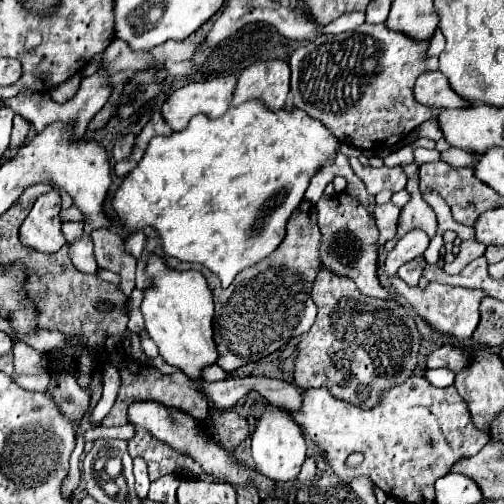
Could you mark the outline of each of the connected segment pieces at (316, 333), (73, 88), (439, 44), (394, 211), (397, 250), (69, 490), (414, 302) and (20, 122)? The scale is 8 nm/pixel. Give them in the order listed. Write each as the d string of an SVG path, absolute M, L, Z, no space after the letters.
M319 271L313 283L311 297L319 311L317 321L297 345L295 385L325 387L333 397L371 409L387 389L411 377L419 351L417 325L405 305L365 297L349 277L325 271Z
M77 75L77 77L73 77L71 81L67 81L67 83L63 83L63 85L57 85L57 87L51 91L53 101L69 101L69 99L77 93L81 79L83 79L83 77Z
M437 29L437 33L431 37L431 43L429 43L429 49L427 49L429 57L435 57L435 55L439 55L439 53L443 51L443 47L445 47L443 35L441 35L441 33L439 33L439 29Z
M385 203L385 205L375 205L375 223L379 227L379 243L383 245L385 241L393 239L395 237L395 231L397 231L397 219L399 219L399 207L393 205L393 203Z
M421 229L409 231L409 233L407 233L403 239L399 239L397 245L389 251L387 261L385 261L387 273L389 273L389 275L391 275L391 273L395 275L401 265L405 265L407 261L423 255L423 251L427 249L427 245L429 245L429 237L425 235L425 231L421 231Z
M82 435L77 436L76 445L69 460L70 463L69 473L67 477L64 479L62 485L63 497L67 498L70 497L80 483L81 478L80 456L84 452L85 443L86 441Z
M393 277L391 291L401 299L407 301L417 315L421 315L427 323L437 327L439 331L445 331L461 341L471 339L473 331L479 323L479 301L485 297L485 293L479 293L477 289L465 289L465 287L451 287L451 285L441 285L441 283L429 283L425 289L421 287L409 287L403 279Z
M15 115L15 121L13 121L13 135L11 135L11 149L19 149L25 139L27 139L27 133L29 133L29 121Z

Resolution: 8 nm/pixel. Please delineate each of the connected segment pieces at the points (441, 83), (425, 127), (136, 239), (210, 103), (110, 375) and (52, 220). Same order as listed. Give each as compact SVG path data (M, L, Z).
M441 71L419 75L413 87L413 97L417 103L429 109L463 109L471 105L451 89L447 77Z
M435 117L423 122L419 127L412 131L413 137L428 138L437 142L443 138L443 133L440 130L438 121Z
M143 233L131 235L125 243L127 243L127 249L131 251L131 255L133 255L135 259L139 259L139 257L143 255L143 247L145 247L145 235L143 235Z
M223 75L223 77L215 77L209 81L201 81L201 83L189 83L177 91L173 91L167 101L161 107L161 115L167 121L167 125L173 131L183 131L187 127L187 123L191 121L193 115L207 115L209 119L217 119L227 111L227 101L231 99L231 89L235 89L235 77L233 75Z
M105 365L105 375L103 375L103 395L97 403L97 407L91 411L91 415L87 415L87 421L95 427L101 423L101 419L109 413L109 409L113 407L115 403L115 397L117 397L117 389L119 389L119 373L111 367L111 365Z
M57 191L41 195L19 229L19 241L39 253L55 253L65 245L61 233L61 197Z

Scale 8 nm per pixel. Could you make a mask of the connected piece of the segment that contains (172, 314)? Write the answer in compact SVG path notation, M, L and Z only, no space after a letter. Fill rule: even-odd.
M151 255L147 273L153 275L153 285L145 289L141 313L149 337L157 343L165 363L183 371L191 381L201 381L201 371L217 363L217 347L213 341L213 295L205 277L199 271L173 271L161 257Z

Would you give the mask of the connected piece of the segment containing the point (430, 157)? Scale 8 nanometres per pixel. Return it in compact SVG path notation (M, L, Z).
M417 147L415 149L415 163L417 165L423 165L423 163L429 163L429 161L439 161L439 151L435 151L435 149L423 149L423 147Z

